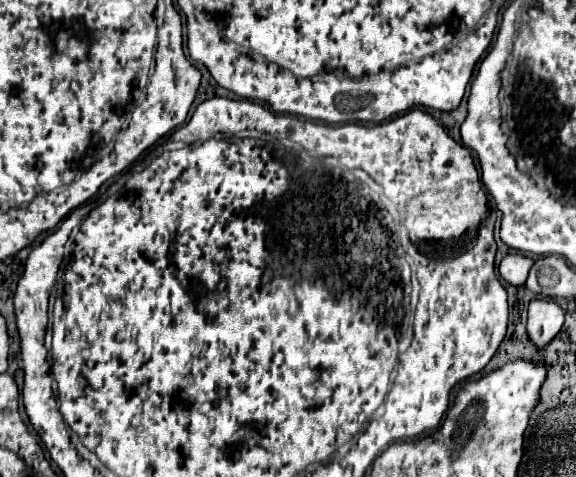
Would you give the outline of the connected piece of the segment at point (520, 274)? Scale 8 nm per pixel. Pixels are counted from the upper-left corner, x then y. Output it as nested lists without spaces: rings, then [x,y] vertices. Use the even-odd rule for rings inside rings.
[[[508,253],[502,261],[500,261],[500,277],[504,281],[508,281],[510,285],[524,285],[526,277],[528,277],[528,271],[532,267],[532,259],[530,257],[524,257],[520,253]]]

